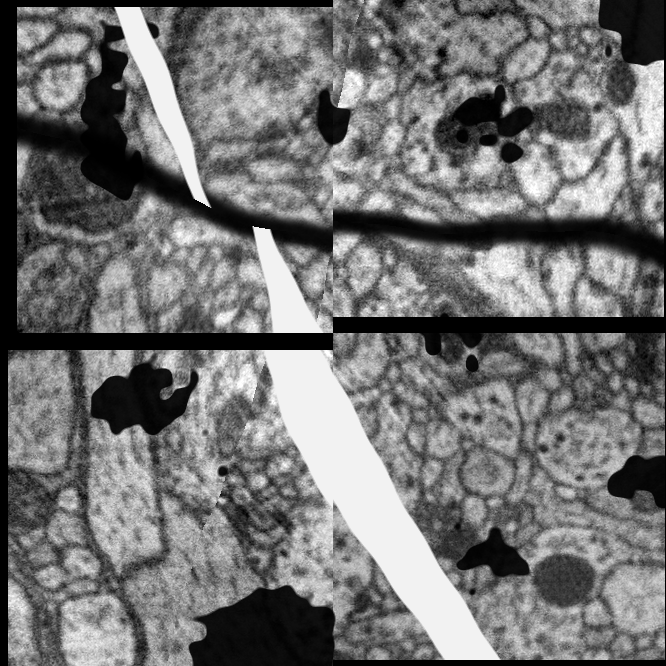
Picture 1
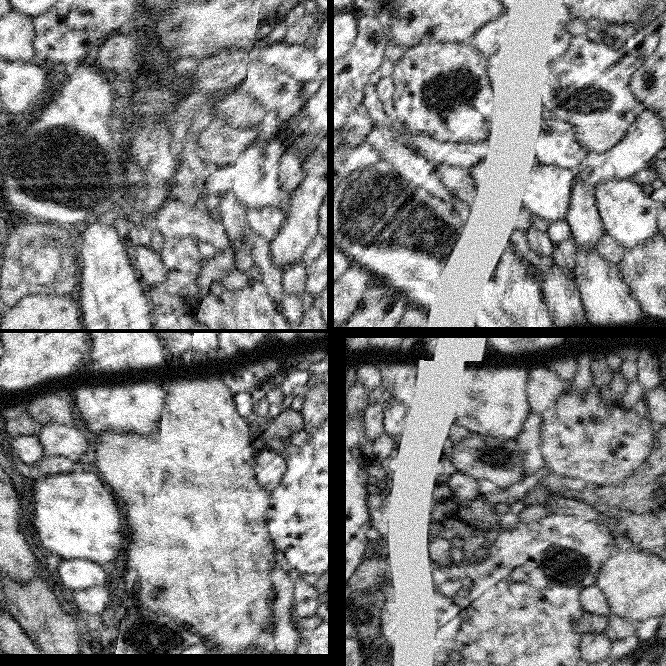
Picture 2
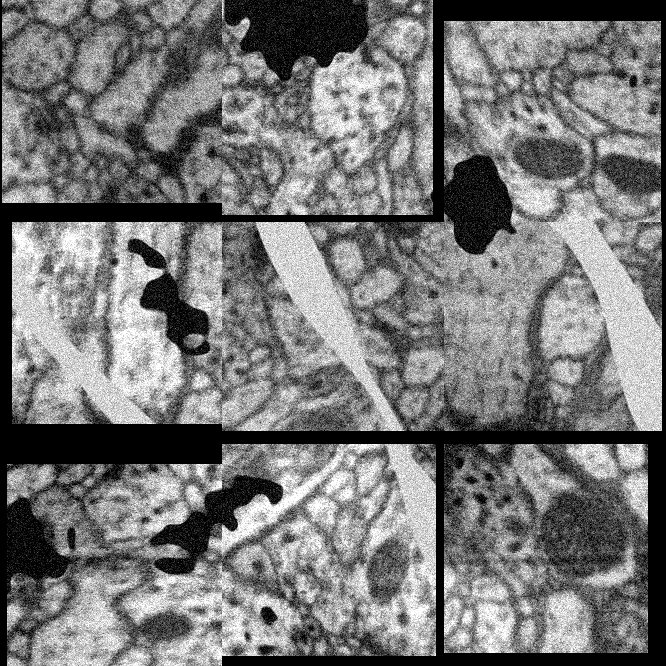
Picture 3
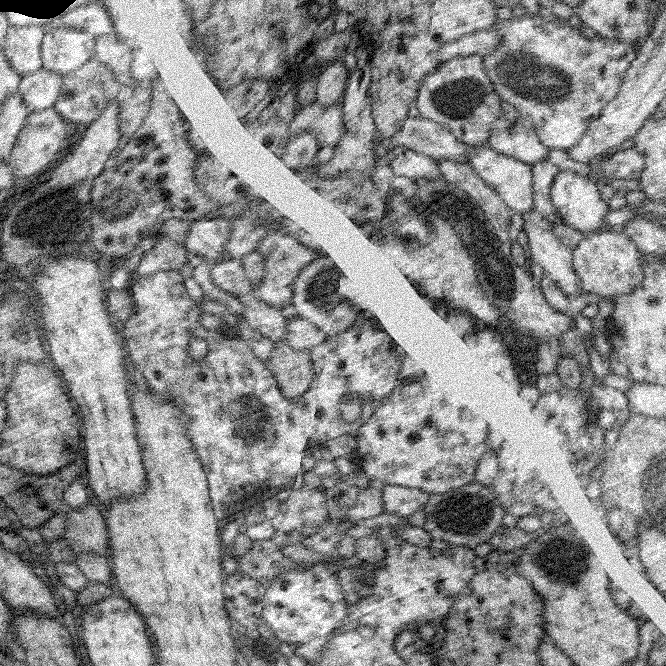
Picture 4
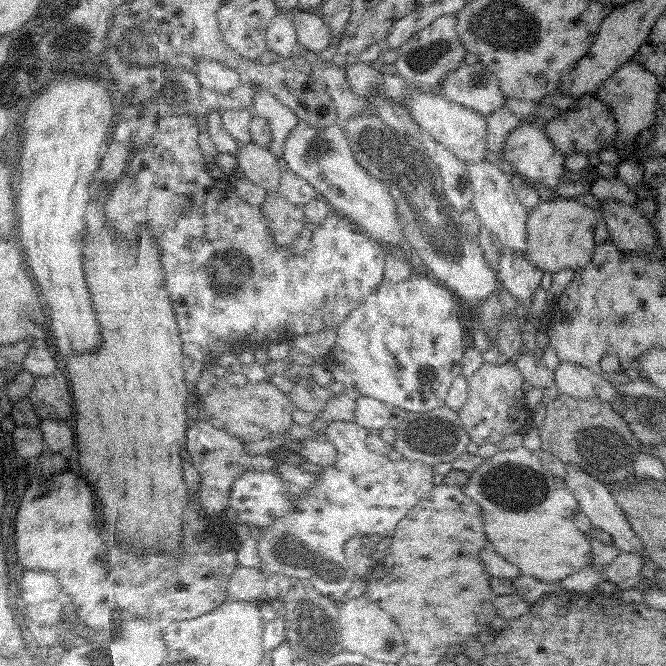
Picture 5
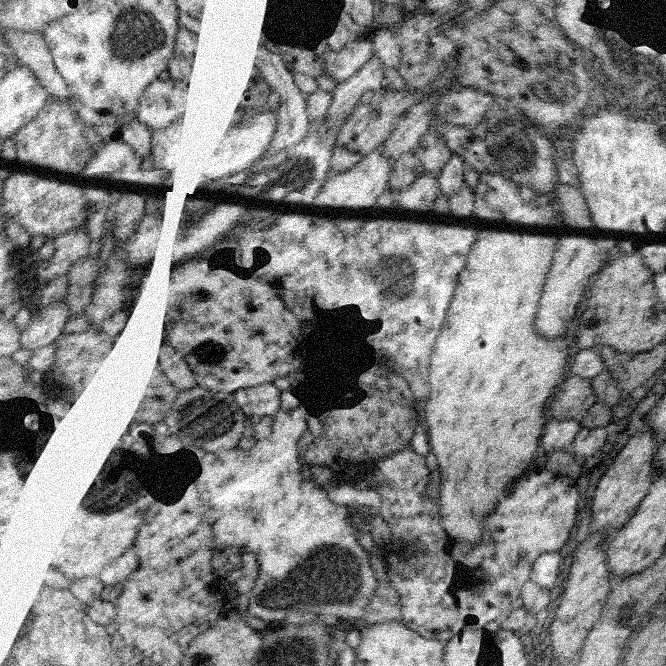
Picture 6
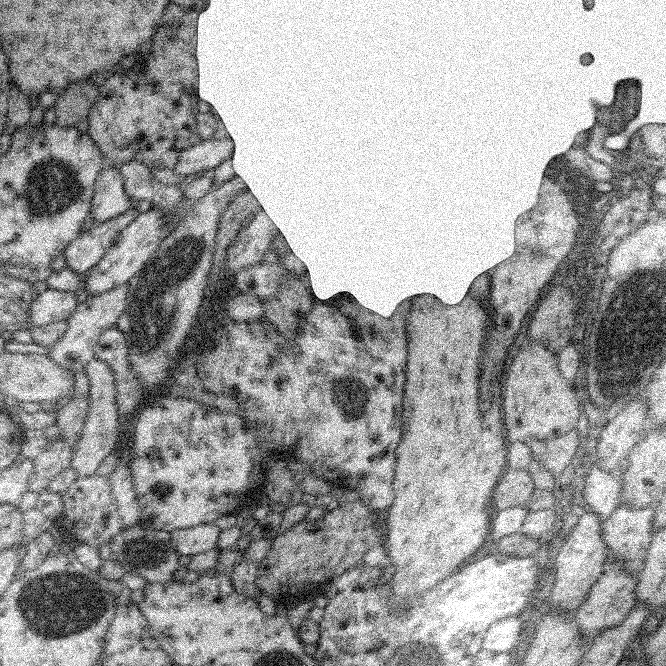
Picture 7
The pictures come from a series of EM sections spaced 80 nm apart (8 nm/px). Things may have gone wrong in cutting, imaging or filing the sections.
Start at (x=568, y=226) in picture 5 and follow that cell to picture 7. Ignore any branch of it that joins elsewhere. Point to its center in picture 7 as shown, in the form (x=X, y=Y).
(x=31, y=377)

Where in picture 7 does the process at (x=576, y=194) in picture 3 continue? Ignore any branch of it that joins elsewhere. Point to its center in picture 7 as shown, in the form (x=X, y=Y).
(x=86, y=251)

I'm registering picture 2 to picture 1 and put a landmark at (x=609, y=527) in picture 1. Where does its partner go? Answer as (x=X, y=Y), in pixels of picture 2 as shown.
(x=616, y=521)

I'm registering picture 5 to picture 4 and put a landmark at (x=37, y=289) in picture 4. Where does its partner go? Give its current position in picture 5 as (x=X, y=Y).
(x=43, y=122)

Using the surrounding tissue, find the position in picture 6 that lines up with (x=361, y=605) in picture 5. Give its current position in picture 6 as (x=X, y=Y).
(x=232, y=630)

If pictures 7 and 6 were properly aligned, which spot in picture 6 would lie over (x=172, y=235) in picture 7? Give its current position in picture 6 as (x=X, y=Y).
(x=291, y=149)

